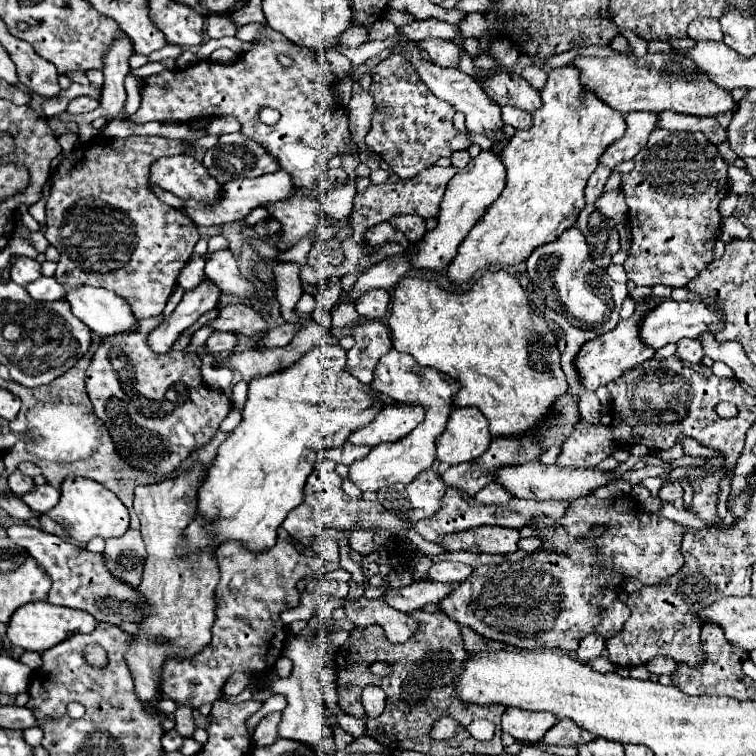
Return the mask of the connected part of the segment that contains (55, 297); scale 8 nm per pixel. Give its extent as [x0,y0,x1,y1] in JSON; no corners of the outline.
[25,277,67,301]

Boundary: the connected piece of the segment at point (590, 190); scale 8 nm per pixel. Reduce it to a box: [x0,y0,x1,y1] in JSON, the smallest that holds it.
[587,165,611,203]

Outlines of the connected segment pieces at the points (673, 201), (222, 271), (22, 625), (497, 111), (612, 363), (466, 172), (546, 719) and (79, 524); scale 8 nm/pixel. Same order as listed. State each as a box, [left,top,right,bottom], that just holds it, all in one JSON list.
[[621,129,729,287],[205,251,257,299],[9,601,97,653],[395,43,505,141],[575,297,657,391],[411,151,505,269],[501,707,555,741],[47,477,129,543]]

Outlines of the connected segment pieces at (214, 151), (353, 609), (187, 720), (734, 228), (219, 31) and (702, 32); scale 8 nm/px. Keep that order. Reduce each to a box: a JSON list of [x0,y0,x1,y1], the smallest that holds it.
[[203,133,279,183],[343,599,417,643],[173,705,195,739],[723,217,749,239],[207,15,237,39],[687,19,723,41]]

